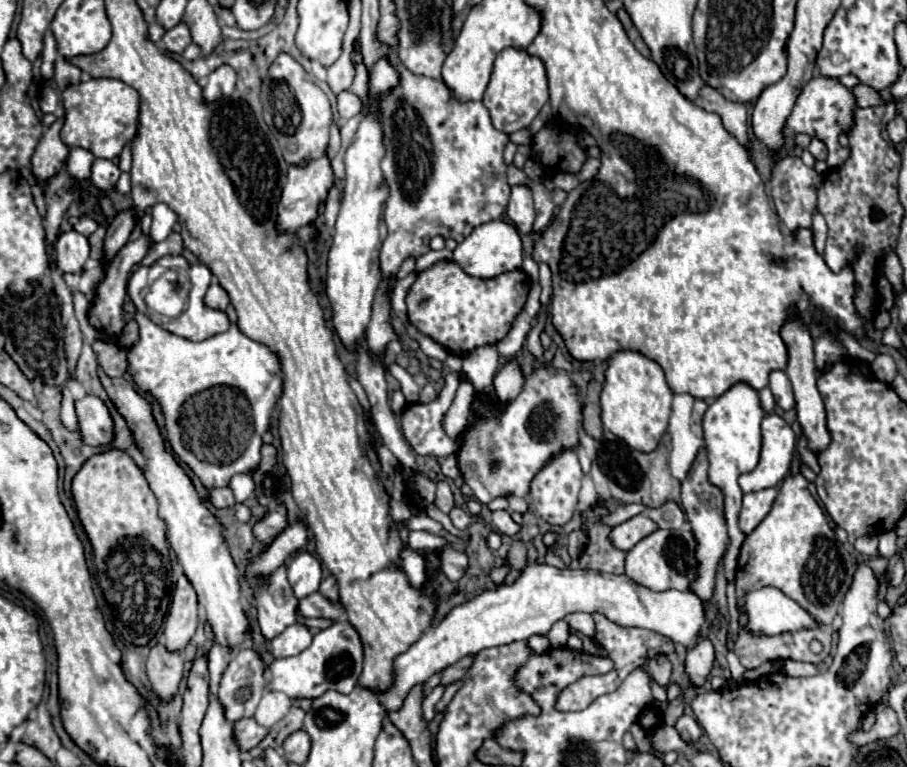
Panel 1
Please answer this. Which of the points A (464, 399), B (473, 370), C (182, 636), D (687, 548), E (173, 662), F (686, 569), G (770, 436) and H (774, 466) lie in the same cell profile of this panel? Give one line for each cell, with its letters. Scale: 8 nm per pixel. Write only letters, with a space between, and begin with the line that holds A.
A
B
C
D F
E
G H

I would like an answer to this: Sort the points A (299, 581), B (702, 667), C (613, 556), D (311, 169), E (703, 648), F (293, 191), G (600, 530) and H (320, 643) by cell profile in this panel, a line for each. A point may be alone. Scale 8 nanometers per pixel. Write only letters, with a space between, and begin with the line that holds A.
A
B E
C G
D F
H

